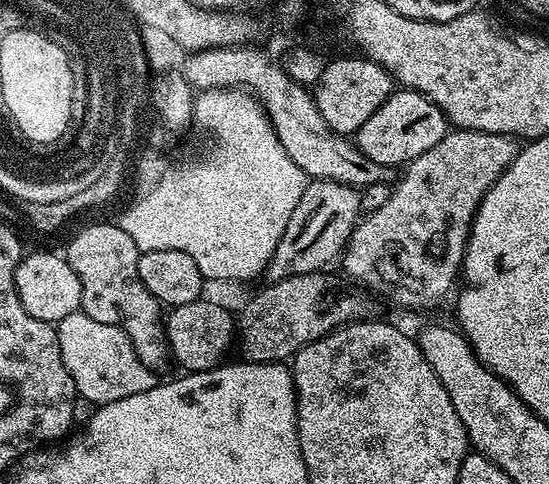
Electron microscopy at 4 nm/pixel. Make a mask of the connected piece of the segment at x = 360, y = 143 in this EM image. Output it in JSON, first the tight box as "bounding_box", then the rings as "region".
{"bounding_box":[353,88,449,167],"region":[[[406,88],[396,89],[387,97],[385,104],[361,124],[361,128],[353,135],[353,142],[361,153],[381,166],[402,167],[412,162],[421,152],[429,152],[433,144],[437,144],[449,132],[447,117],[441,112],[433,100],[423,94]]]}

